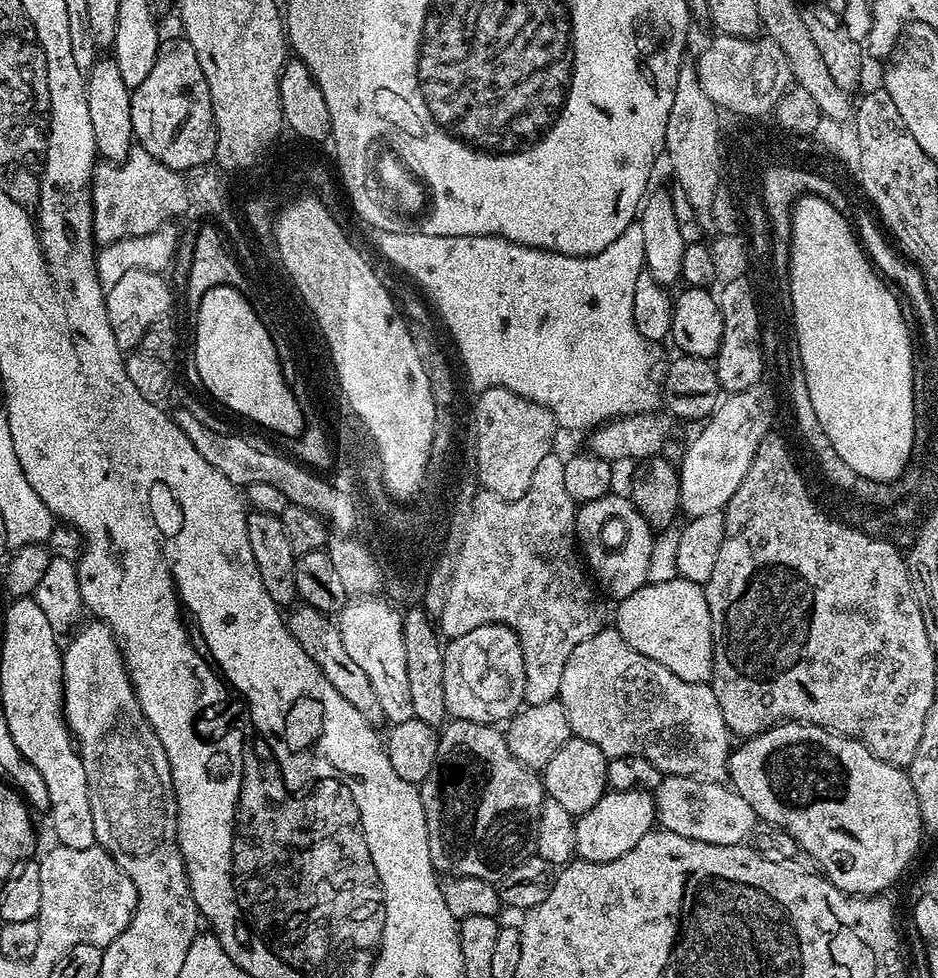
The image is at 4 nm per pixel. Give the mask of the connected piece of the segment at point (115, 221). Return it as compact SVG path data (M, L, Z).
M133 147L120 164L97 163L92 169L92 235L100 246L116 244L132 236L147 236L189 211L185 177L167 168L145 148Z

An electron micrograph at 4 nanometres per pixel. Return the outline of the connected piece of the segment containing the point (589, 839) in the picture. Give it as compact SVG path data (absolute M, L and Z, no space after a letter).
M643 788L622 790L621 792L608 790L605 791L602 798L598 798L598 802L594 802L594 806L590 810L586 810L581 816L575 817L575 822L575 855L579 859L590 862L614 862L614 858L622 858L622 854L626 854L626 850L634 850L634 846L638 846L638 842L642 842L646 833L653 831L656 824L656 802L653 793Z

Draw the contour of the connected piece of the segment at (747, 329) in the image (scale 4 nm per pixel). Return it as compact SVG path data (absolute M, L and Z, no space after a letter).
M744 278L730 282L718 296L722 310L722 346L716 351L714 363L721 389L728 394L757 387L766 374L761 340L762 314L747 282Z

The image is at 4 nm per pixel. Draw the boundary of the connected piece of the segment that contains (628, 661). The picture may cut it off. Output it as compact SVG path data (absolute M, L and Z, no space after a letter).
M605 626L598 634L586 638L586 642L574 646L574 654L566 658L566 670L562 670L558 699L566 710L566 718L570 718L573 736L594 742L606 757L644 756L646 762L653 764L664 776L698 778L715 784L728 780L730 733L711 683L682 682L678 674L670 674L670 670L654 662L654 658L638 654L615 627Z

